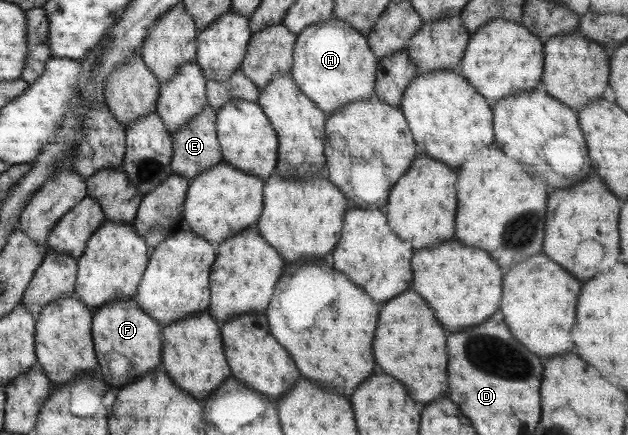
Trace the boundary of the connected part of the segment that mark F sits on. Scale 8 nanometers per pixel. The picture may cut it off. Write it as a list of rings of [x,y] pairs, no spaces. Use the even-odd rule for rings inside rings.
[[[131,299],[113,301],[99,306],[91,316],[91,338],[94,350],[97,353],[111,353],[119,351],[119,355],[127,357],[135,377],[147,374],[147,371],[161,363],[162,326],[151,317],[147,316],[139,305]]]

